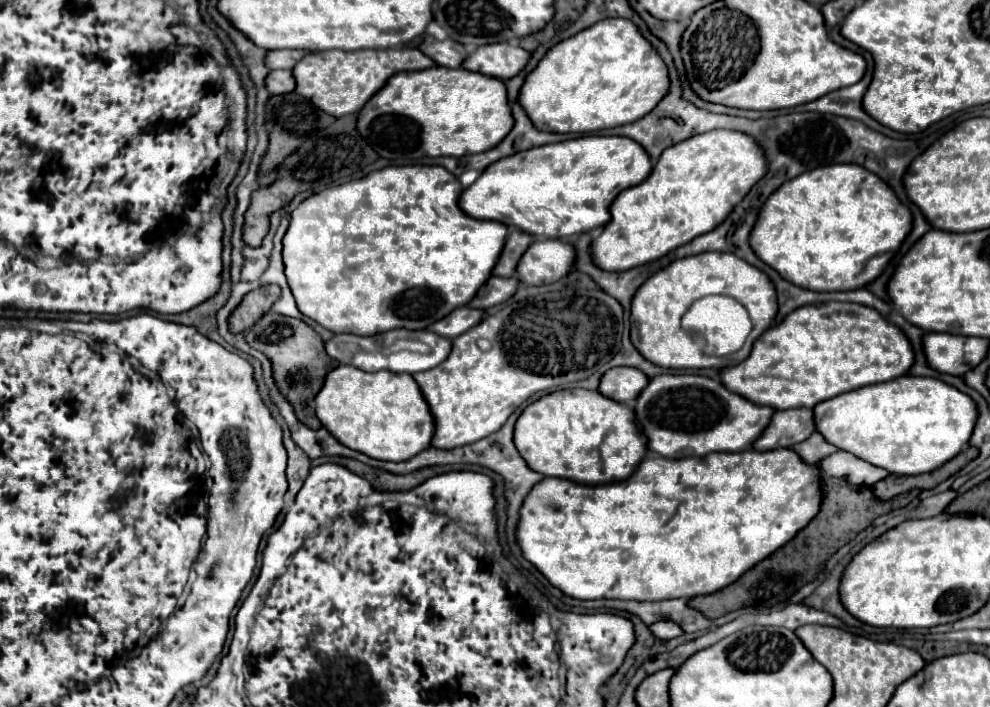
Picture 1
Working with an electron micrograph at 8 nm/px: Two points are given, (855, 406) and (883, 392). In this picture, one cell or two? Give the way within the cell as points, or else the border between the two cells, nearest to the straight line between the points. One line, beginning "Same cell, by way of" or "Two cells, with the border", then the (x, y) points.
Same cell, by way of (868, 395)

